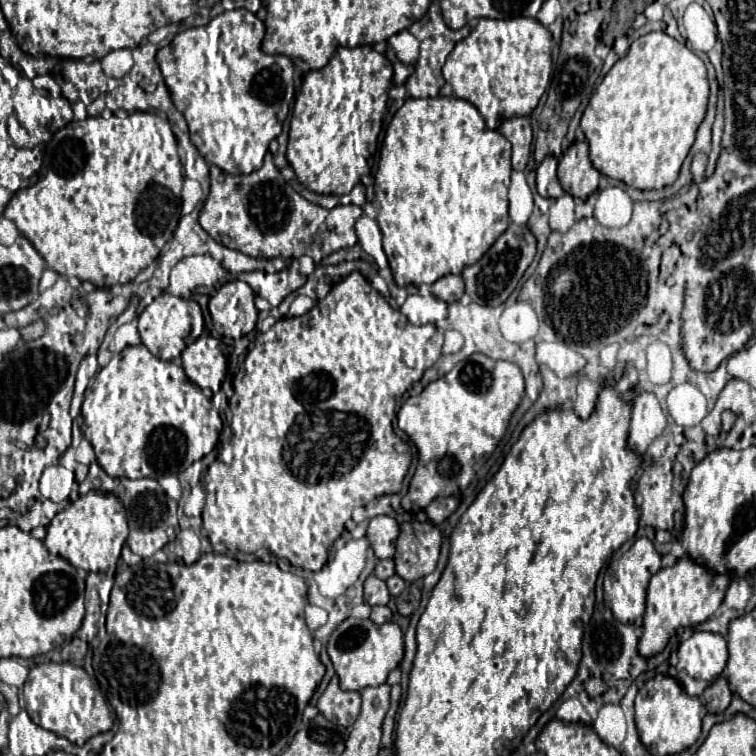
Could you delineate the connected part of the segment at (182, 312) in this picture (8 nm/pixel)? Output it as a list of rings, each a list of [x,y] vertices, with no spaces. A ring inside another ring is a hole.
[[[162,293],[156,297],[138,317],[138,333],[142,337],[142,343],[150,349],[152,355],[160,359],[176,359],[184,351],[186,345],[194,343],[204,329],[204,317],[202,309],[194,299],[182,299],[170,293]]]

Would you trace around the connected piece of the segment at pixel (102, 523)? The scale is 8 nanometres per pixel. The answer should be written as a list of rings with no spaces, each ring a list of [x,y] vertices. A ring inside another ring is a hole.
[[[90,491],[86,495],[80,495],[60,513],[56,513],[56,517],[48,525],[44,545],[48,547],[50,553],[70,561],[76,569],[106,572],[108,568],[117,565],[126,537],[128,537],[128,519],[122,501],[114,493]]]

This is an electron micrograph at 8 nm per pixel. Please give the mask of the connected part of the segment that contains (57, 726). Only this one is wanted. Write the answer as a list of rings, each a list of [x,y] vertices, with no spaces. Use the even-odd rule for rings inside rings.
[[[68,661],[42,663],[32,667],[22,691],[26,699],[26,711],[28,715],[32,715],[32,721],[40,723],[42,727],[48,727],[48,731],[56,731],[56,735],[66,737],[76,745],[84,745],[96,733],[104,733],[112,727],[112,719],[94,717],[96,691],[90,683],[88,673],[82,667],[76,667]]]

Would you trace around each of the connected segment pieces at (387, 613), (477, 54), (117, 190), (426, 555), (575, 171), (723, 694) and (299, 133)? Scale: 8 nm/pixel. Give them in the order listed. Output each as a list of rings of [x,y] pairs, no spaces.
[[[372,607],[372,615],[370,615],[370,619],[374,621],[374,623],[378,623],[378,625],[382,625],[382,623],[386,623],[386,621],[390,621],[390,617],[392,617],[392,611],[390,611],[390,607]]]
[[[530,17],[480,19],[476,29],[456,43],[442,73],[452,85],[454,95],[472,103],[486,121],[488,129],[498,129],[504,119],[524,117],[534,111],[548,89],[552,73],[552,35]]]
[[[110,113],[106,117],[96,115],[96,117],[88,117],[84,121],[72,121],[68,123],[64,129],[58,129],[52,139],[48,141],[46,149],[44,149],[44,165],[42,165],[42,173],[36,185],[28,187],[28,189],[20,189],[12,201],[8,203],[4,217],[14,221],[14,225],[18,227],[18,231],[36,247],[36,251],[44,257],[46,265],[50,269],[54,269],[56,273],[60,273],[62,277],[78,277],[80,281],[90,281],[100,289],[108,289],[116,283],[130,283],[134,281],[134,277],[150,263],[154,261],[162,247],[166,245],[166,241],[170,241],[174,237],[174,231],[178,227],[180,221],[180,189],[182,189],[182,163],[178,157],[178,143],[176,137],[170,129],[168,119],[162,119],[156,113]]]
[[[410,521],[400,525],[402,533],[396,541],[396,575],[404,581],[416,581],[436,569],[442,535],[430,521]]]
[[[576,141],[570,149],[562,155],[558,163],[558,179],[566,193],[578,199],[586,199],[598,189],[600,171],[594,169],[592,161],[588,159],[588,143]]]
[[[720,677],[716,683],[712,683],[712,687],[704,691],[702,701],[704,701],[706,713],[722,713],[732,701],[732,691],[728,687],[728,681]]]
[[[370,45],[362,47],[338,47],[330,63],[318,71],[310,71],[294,100],[290,141],[288,141],[288,163],[292,165],[298,181],[314,193],[346,195],[352,191],[365,174],[370,173],[369,159],[378,151],[378,135],[382,131],[382,117],[386,113],[388,91],[394,87],[394,69],[386,55],[378,53]]]

